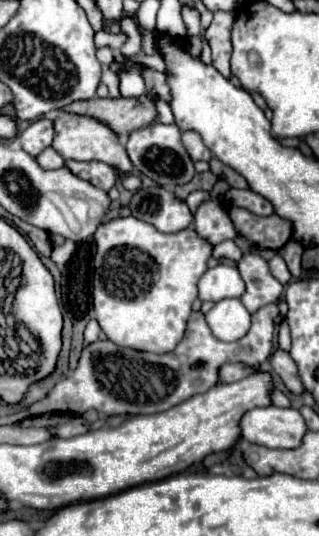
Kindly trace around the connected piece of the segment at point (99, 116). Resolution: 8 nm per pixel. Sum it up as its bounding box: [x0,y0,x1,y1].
[62,96,156,134]

